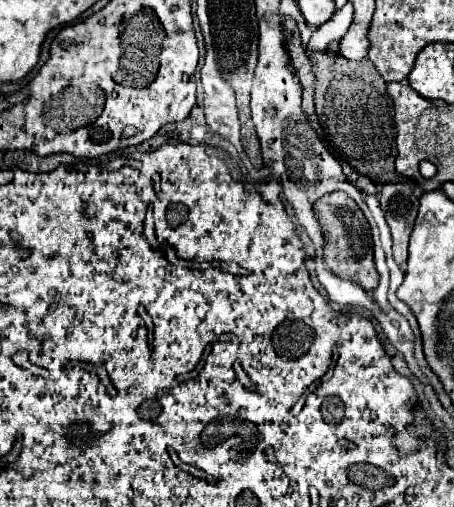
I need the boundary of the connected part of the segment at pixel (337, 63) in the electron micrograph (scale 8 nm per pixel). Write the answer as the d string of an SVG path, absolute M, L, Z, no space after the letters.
M315 52L311 54L313 74L315 74L315 112L323 130L323 144L327 150L341 162L349 162L359 174L369 176L375 184L389 184L389 182L407 182L405 176L395 172L395 158L397 158L397 144L395 144L395 110L393 100L387 94L387 84L379 76L377 68L369 58L359 62L351 62L335 52Z

